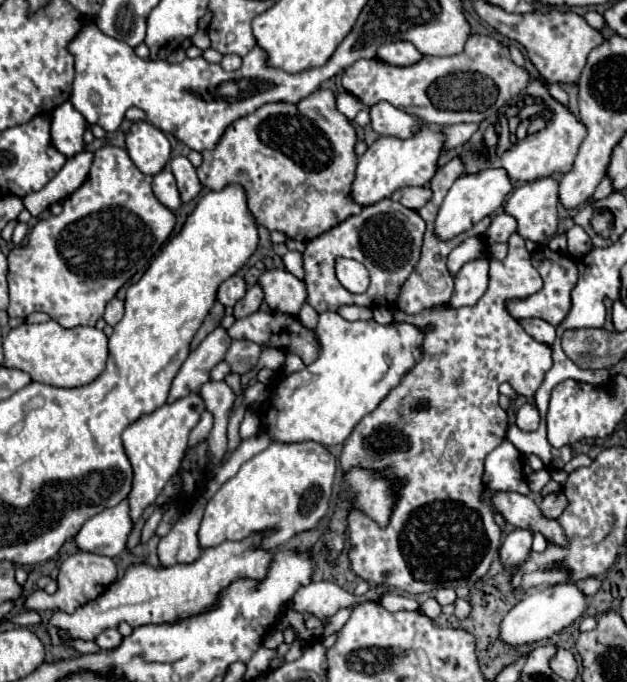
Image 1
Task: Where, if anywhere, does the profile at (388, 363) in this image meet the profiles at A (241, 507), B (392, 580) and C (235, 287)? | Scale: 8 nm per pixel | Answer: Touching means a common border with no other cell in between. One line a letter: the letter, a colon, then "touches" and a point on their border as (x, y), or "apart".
A: touches (303, 440)
B: touches (400, 379)
C: apart

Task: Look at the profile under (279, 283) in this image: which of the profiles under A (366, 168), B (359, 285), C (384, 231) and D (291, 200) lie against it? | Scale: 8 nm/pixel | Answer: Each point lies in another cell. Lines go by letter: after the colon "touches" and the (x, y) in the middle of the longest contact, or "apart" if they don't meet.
A: apart
B: apart
C: touches (306, 289)
D: apart

